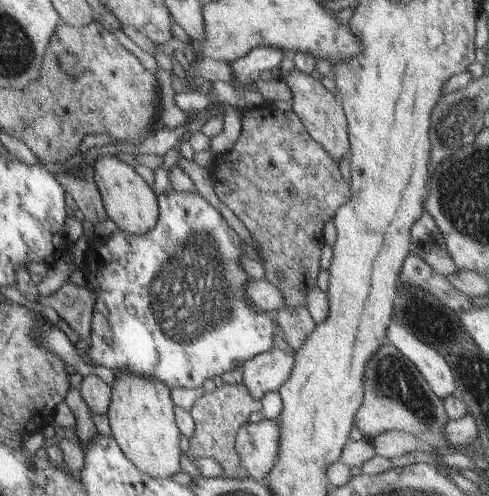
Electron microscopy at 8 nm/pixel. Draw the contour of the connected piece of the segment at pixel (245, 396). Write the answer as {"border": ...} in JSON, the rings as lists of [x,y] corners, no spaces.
{"border":[[[222,384],[219,388],[204,392],[200,398],[193,402],[190,409],[190,416],[194,423],[194,432],[189,440],[189,449],[195,457],[210,457],[223,466],[221,477],[241,479],[248,478],[245,470],[239,468],[240,458],[236,453],[236,433],[242,425],[247,422],[249,412],[247,408],[259,408],[259,401],[249,396],[247,388],[241,384]]]}

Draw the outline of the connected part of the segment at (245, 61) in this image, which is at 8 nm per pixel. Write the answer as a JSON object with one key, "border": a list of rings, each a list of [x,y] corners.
{"border":[[[261,47],[249,50],[245,57],[231,62],[231,87],[238,90],[255,89],[255,82],[263,70],[277,72],[279,62],[284,56],[275,47]]]}

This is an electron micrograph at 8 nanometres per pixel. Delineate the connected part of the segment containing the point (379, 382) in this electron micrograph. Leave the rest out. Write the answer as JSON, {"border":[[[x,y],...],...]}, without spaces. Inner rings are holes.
{"border":[[[388,342],[369,358],[365,366],[364,396],[355,417],[355,426],[365,440],[384,431],[399,430],[416,436],[429,449],[449,444],[443,436],[449,419],[442,401],[431,392],[413,364]]]}

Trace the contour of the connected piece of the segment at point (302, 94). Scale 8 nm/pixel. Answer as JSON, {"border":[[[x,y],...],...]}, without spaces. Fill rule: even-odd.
{"border":[[[296,69],[289,70],[282,75],[289,92],[293,93],[293,99],[290,102],[292,112],[295,112],[300,122],[304,124],[308,134],[335,160],[347,157],[351,143],[348,139],[348,120],[344,114],[343,104],[338,104],[335,97],[318,80],[313,80],[310,75]]]}

